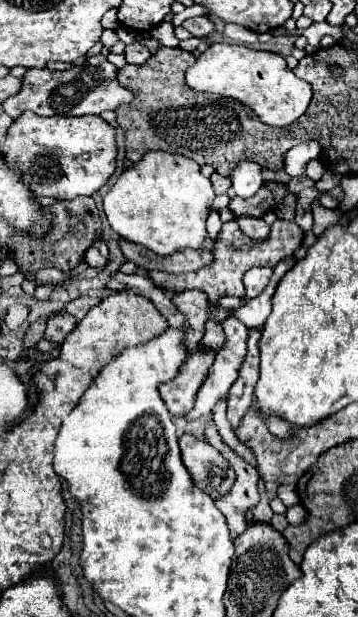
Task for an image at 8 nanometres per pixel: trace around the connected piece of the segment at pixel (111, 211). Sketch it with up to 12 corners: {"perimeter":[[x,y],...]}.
{"perimeter":[[149,151],[103,211],[157,255],[201,247],[215,191],[199,163]]}

